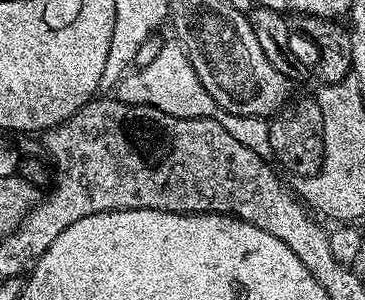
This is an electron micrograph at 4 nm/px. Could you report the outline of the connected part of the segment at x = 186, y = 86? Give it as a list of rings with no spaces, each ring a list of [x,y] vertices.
[[[176,42],[173,43],[167,44],[146,67],[139,68],[140,66],[138,66],[136,69],[130,70],[116,88],[116,98],[120,99],[122,103],[160,107],[163,114],[171,117],[214,119],[219,121],[219,125],[223,125],[223,129],[227,129],[227,133],[231,133],[231,137],[235,137],[235,141],[247,145],[247,149],[251,149],[259,156],[268,156],[271,152],[269,123],[261,117],[236,115],[218,107],[215,97],[211,97],[211,93],[207,93],[207,89],[203,89],[203,81],[199,81],[185,48]]]

